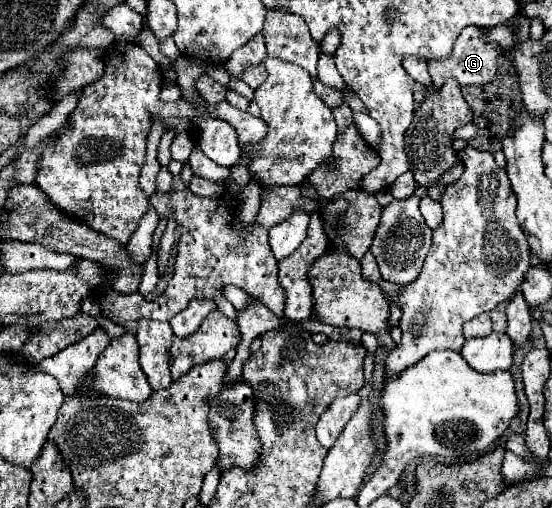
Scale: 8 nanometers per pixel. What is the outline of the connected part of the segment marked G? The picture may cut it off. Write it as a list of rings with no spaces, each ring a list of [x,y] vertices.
[[[466,26],[458,40],[454,42],[452,54],[444,60],[430,60],[428,62],[428,70],[432,76],[432,82],[436,88],[442,88],[446,84],[446,78],[454,78],[458,80],[458,84],[470,86],[470,84],[486,84],[492,82],[496,76],[496,60],[500,56],[500,48],[496,44],[488,44],[486,40],[482,40],[480,28],[478,26]]]

